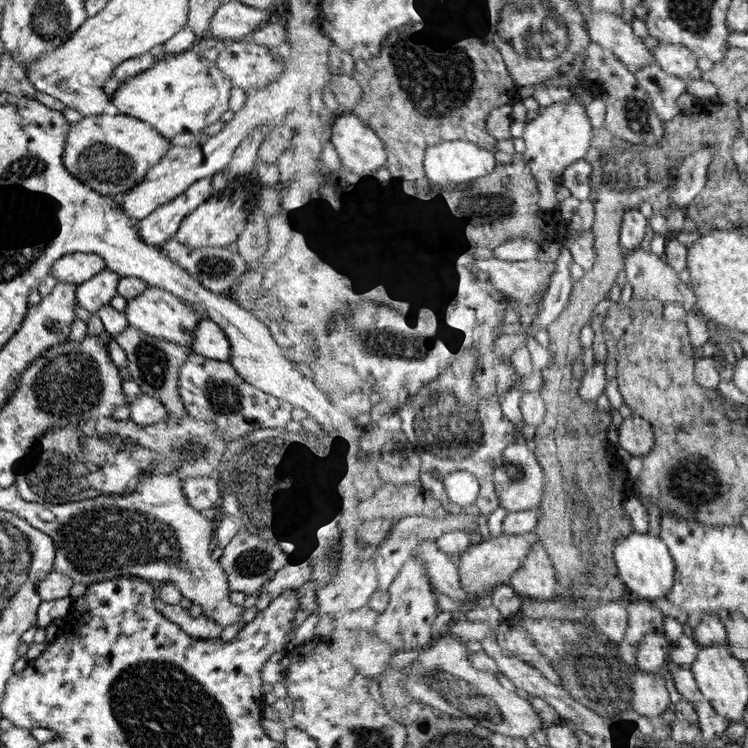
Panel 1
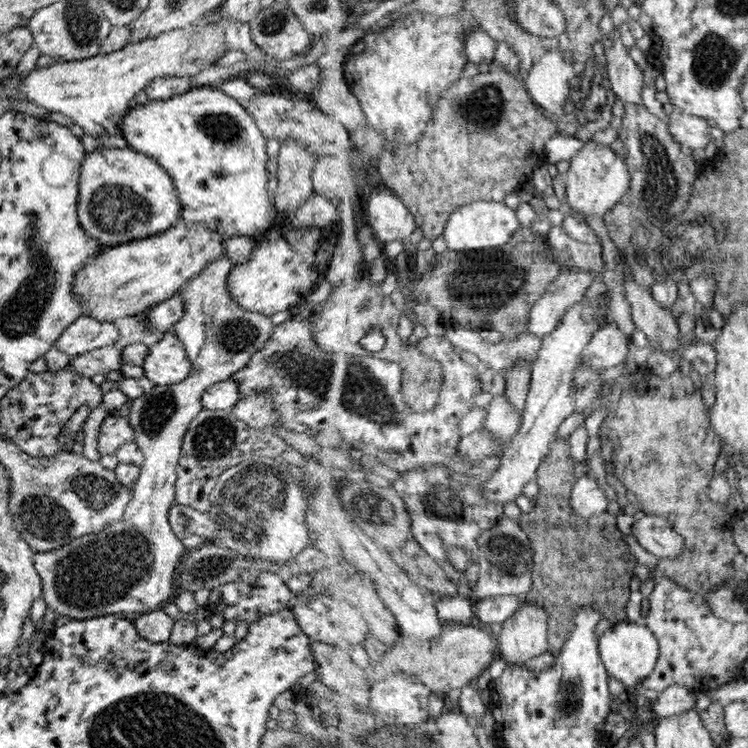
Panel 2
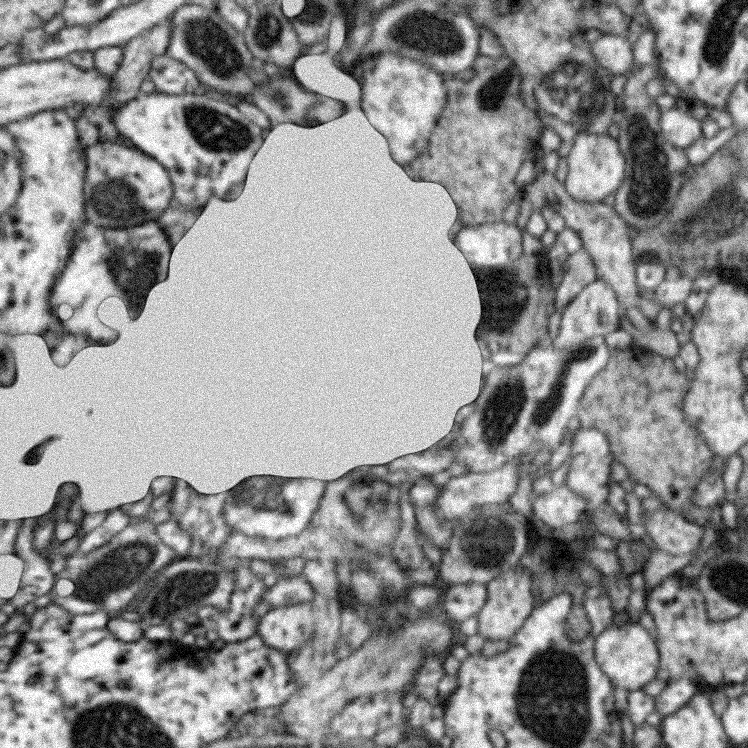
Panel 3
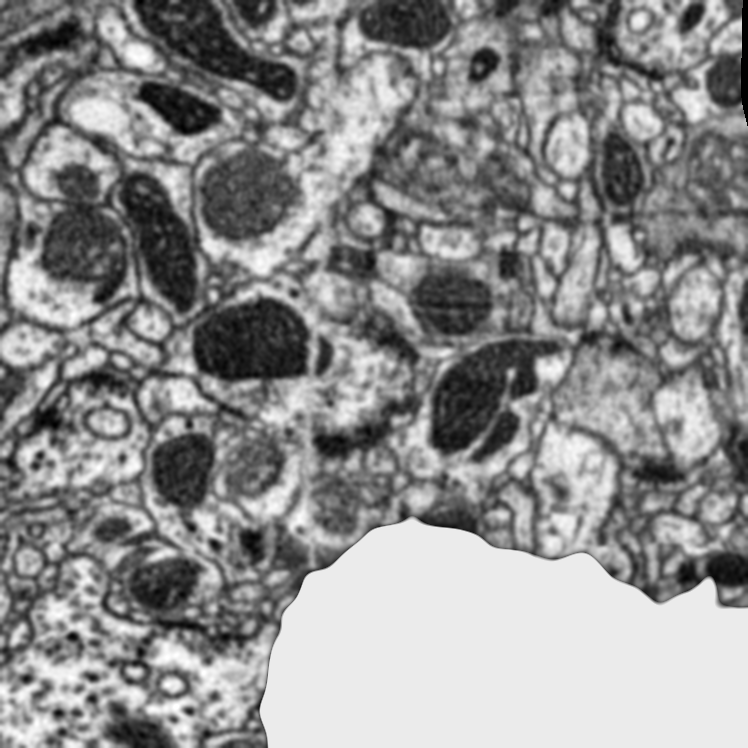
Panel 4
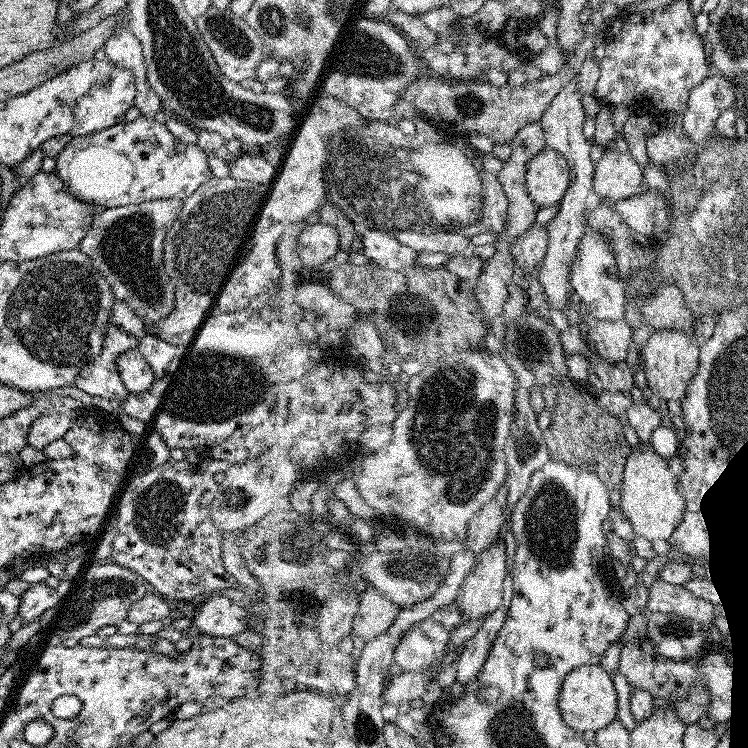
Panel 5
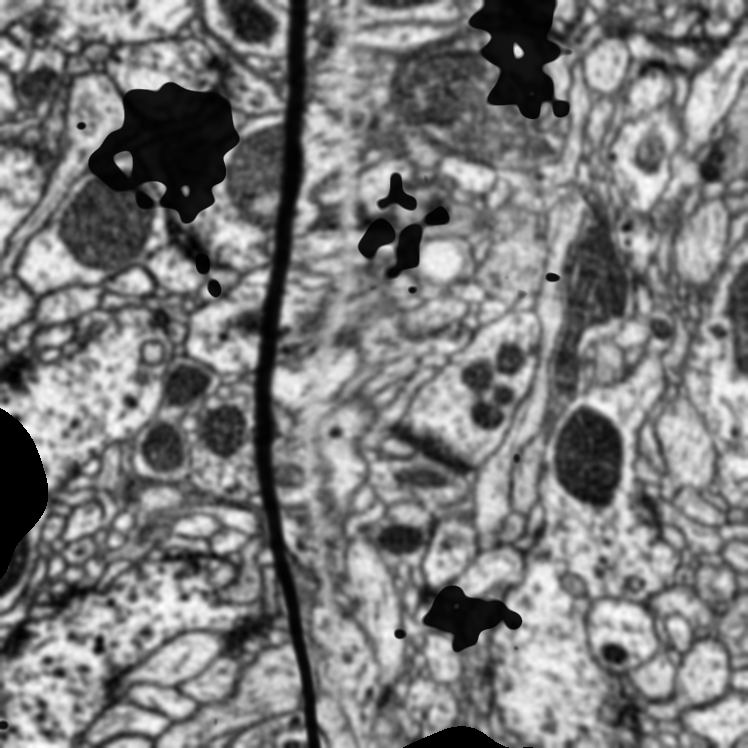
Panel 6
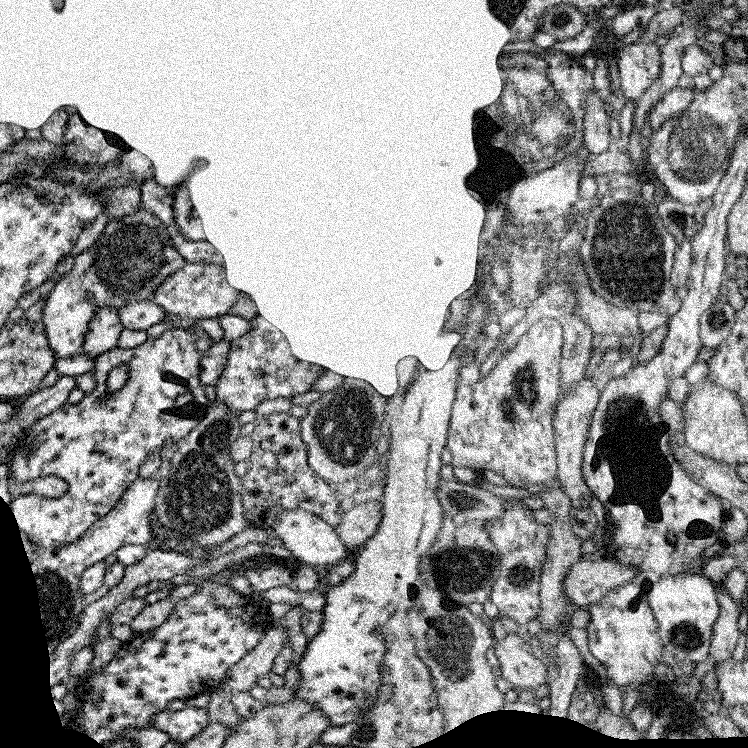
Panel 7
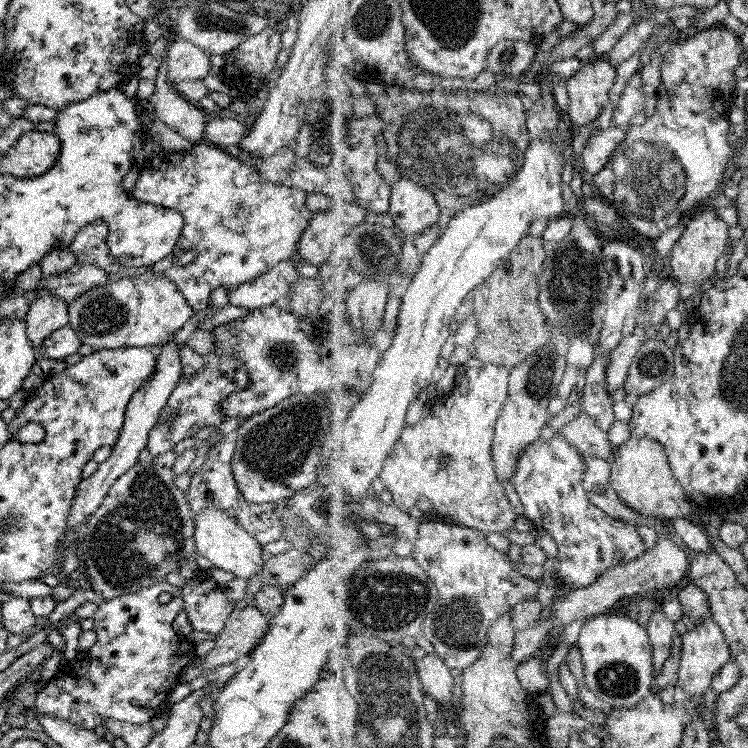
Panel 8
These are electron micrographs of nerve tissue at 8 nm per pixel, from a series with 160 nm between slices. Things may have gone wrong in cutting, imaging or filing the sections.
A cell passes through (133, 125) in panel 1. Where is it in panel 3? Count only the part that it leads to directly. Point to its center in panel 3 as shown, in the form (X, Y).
(121, 187)

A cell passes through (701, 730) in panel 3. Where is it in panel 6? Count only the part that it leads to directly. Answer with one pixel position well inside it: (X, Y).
(704, 678)

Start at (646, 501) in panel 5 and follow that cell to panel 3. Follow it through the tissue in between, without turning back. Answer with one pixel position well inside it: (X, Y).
(722, 331)

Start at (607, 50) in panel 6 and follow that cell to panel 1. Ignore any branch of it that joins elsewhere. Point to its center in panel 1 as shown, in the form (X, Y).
(556, 139)

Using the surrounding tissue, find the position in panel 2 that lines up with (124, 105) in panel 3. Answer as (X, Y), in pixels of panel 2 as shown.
(109, 104)

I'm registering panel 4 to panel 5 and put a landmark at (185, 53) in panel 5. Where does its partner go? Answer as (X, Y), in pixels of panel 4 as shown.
(181, 7)

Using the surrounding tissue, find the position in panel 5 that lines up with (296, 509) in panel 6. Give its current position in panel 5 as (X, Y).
(257, 593)

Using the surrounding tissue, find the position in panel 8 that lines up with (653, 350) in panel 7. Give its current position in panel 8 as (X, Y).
(596, 391)

